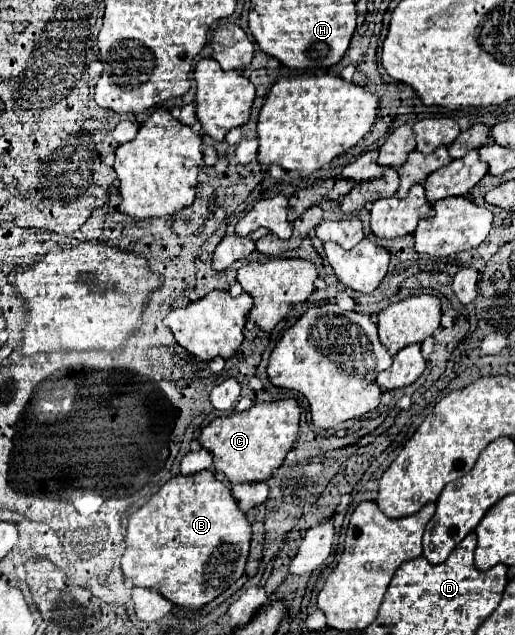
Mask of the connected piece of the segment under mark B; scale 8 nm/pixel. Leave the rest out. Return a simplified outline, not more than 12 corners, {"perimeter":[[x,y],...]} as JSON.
{"perimeter":[[212,471],[130,515],[124,577],[200,611],[244,575],[250,521]]}

